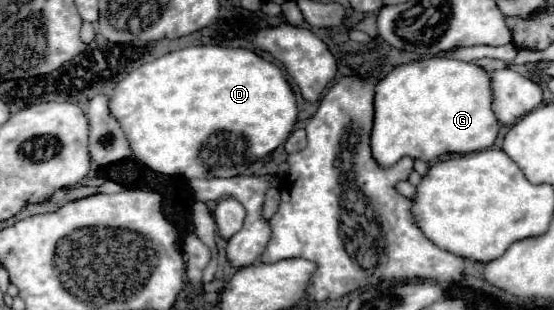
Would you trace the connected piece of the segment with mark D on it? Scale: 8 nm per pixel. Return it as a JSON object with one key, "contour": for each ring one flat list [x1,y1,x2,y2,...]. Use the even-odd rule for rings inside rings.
{"contour":[[197,45,167,53,141,65,117,83,109,99,109,115,121,123,133,157,161,175,215,179,241,175,249,165,275,151,297,119,295,95,281,69,247,49]]}

